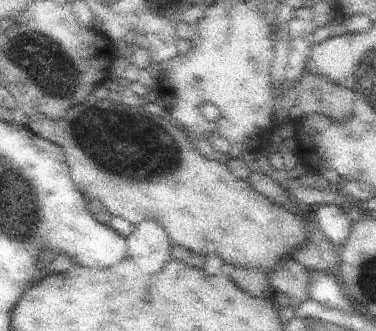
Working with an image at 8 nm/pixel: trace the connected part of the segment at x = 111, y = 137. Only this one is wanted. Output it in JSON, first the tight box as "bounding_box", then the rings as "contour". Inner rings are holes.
{"bounding_box":[25,95,341,283],"contour":[[[87,95],[83,103],[67,109],[61,119],[31,117],[25,127],[35,135],[57,143],[65,151],[71,179],[85,199],[97,199],[97,203],[103,203],[113,217],[123,217],[133,227],[141,221],[157,221],[165,227],[165,233],[175,245],[205,257],[221,257],[225,263],[235,267],[275,273],[287,259],[293,259],[305,269],[323,271],[335,277],[337,283],[341,281],[337,277],[341,275],[341,257],[337,247],[317,227],[315,217],[289,197],[285,183],[275,183],[269,175],[257,171],[253,171],[247,181],[237,179],[223,163],[203,157],[171,119],[155,117],[141,105],[131,109],[123,103],[113,103],[111,99],[97,101],[93,95]]]}

